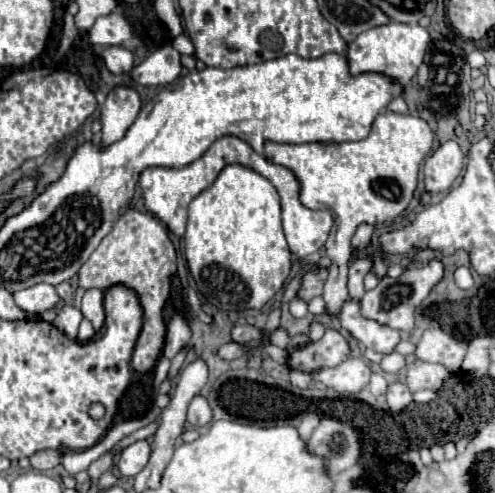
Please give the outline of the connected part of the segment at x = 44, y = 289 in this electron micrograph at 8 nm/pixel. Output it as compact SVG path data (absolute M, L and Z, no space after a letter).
M36 284L32 288L14 292L12 296L16 304L28 314L42 314L50 308L56 308L56 304L60 302L60 296L52 284Z

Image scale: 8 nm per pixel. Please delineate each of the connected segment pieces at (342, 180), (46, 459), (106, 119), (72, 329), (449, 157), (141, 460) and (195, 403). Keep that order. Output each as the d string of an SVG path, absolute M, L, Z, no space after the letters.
M380 112L372 124L368 138L358 142L342 144L276 144L266 142L264 156L270 162L290 168L300 184L300 200L306 208L330 210L334 228L326 240L326 256L332 260L328 268L328 280L324 284L326 316L340 318L342 306L350 300L348 294L348 260L351 257L351 240L360 224L384 224L398 218L410 204L416 184L418 170L424 156L430 152L434 142L428 122L410 114Z
M40 450L30 456L30 464L38 472L48 472L60 466L60 452L58 450Z
M130 84L116 86L108 94L100 112L100 122L102 122L100 144L106 146L120 140L130 128L130 124L136 120L140 106L142 106L140 94Z
M66 304L66 306L58 312L58 316L56 316L56 320L54 320L54 326L56 326L58 330L62 330L68 338L76 340L80 322L82 322L82 312L80 312L78 308Z
M444 142L424 162L424 184L428 192L446 192L464 168L464 154L458 142Z
M138 440L134 444L130 444L128 448L122 450L120 460L118 460L118 468L122 476L136 476L150 458L150 444L146 440Z
M196 396L196 398L190 402L190 406L188 406L188 424L200 426L202 420L210 422L210 420L212 420L212 410L210 410L206 398Z

